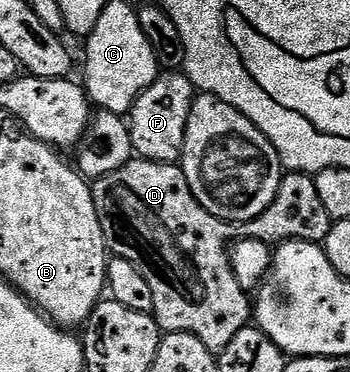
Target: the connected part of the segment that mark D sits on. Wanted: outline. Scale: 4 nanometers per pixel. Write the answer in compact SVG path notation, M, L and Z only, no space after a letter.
M132 159L124 167L120 167L108 175L97 178L97 180L93 182L92 192L94 195L96 215L98 216L100 227L102 228L102 240L105 241L107 250L109 250L113 256L132 263L132 267L136 267L136 271L140 271L140 275L144 275L144 283L148 283L148 287L152 287L152 303L154 304L152 316L154 320L158 322L159 330L161 330L163 334L191 333L192 335L196 335L196 339L200 339L200 343L204 343L212 351L226 349L228 343L232 343L232 339L236 339L238 332L247 328L252 321L252 305L248 300L248 293L246 297L245 291L242 290L242 288L244 288L243 282L232 271L232 267L230 266L231 254L228 252L228 246L231 243L237 243L239 241L262 241L268 247L277 246L283 241L312 241L322 243L325 242L332 224L328 211L324 211L324 205L320 203L320 195L316 192L314 177L308 173L287 172L285 176L283 176L280 187L276 191L276 199L272 199L270 206L260 215L256 215L256 219L252 219L251 221L239 221L237 223L222 221L216 215L204 211L204 207L200 207L200 203L192 195L192 191L184 179L181 168L179 168L177 164L167 163L165 161Z

